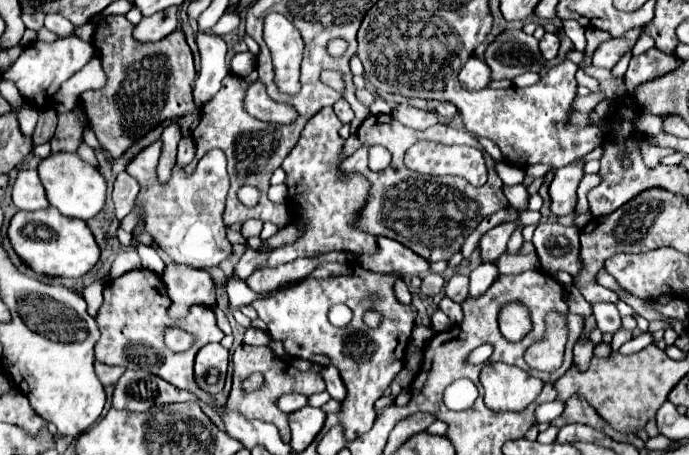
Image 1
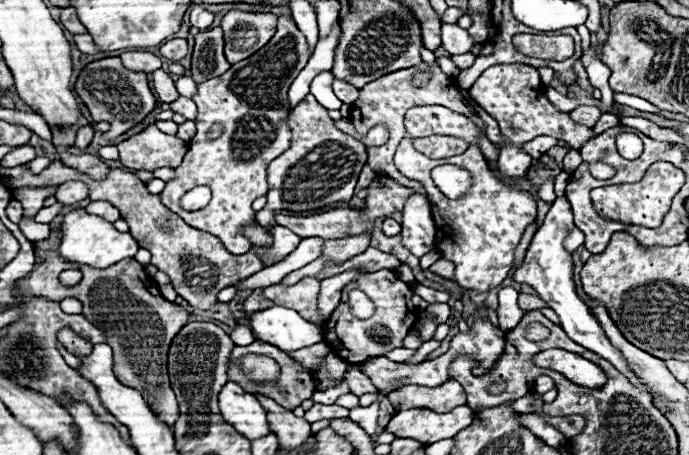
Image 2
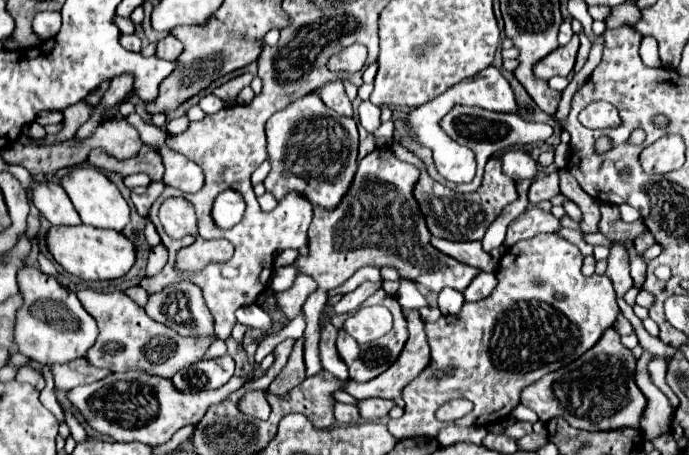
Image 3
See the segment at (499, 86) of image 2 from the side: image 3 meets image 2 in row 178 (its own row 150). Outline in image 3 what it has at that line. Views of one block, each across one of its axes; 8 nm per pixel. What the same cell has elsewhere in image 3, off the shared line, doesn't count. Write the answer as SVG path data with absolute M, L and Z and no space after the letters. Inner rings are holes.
M522 150L504 152L502 154L502 172L516 182L532 180L538 174L538 164L528 152L522 152Z

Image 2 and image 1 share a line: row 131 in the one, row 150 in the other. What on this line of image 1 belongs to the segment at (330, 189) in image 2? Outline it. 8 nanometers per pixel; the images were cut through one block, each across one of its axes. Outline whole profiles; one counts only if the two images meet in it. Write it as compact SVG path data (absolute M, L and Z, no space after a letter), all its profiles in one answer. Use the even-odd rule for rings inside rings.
M322 108L316 112L310 122L306 124L298 144L292 148L292 152L284 158L282 168L286 170L286 186L288 186L288 206L292 210L292 216L296 220L306 220L308 228L306 234L288 246L276 248L272 256L258 264L258 268L276 268L280 264L292 262L302 256L310 256L314 252L372 252L376 250L376 236L364 234L362 230L356 230L350 226L350 222L360 212L360 206L368 192L368 180L360 176L352 178L340 178L338 174L338 154L344 146L344 140L338 136L338 130L342 128L342 122L334 114L332 108Z

